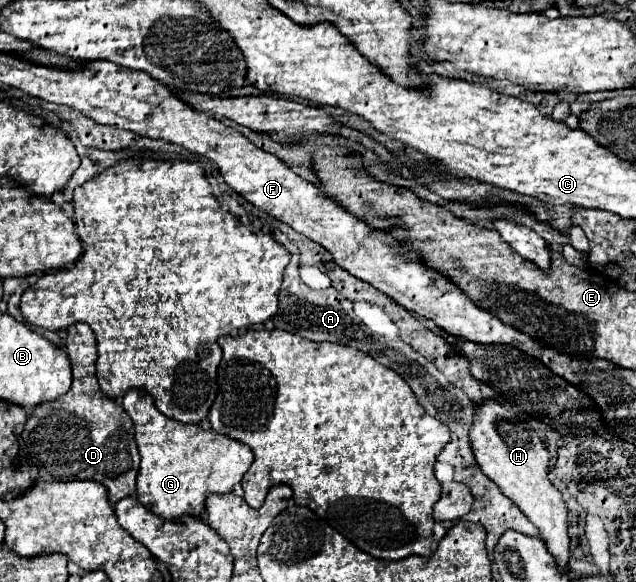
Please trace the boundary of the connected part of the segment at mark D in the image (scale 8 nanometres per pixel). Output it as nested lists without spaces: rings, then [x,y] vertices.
[[[78,321],[66,329],[66,351],[72,363],[70,391],[60,399],[40,403],[40,407],[34,407],[34,413],[24,423],[22,439],[28,447],[34,465],[38,467],[40,479],[42,481],[80,481],[80,479],[100,481],[102,485],[106,485],[112,503],[128,495],[136,495],[136,475],[138,475],[140,455],[134,441],[134,423],[116,399],[110,399],[100,391],[96,379],[96,337],[88,323]]]

